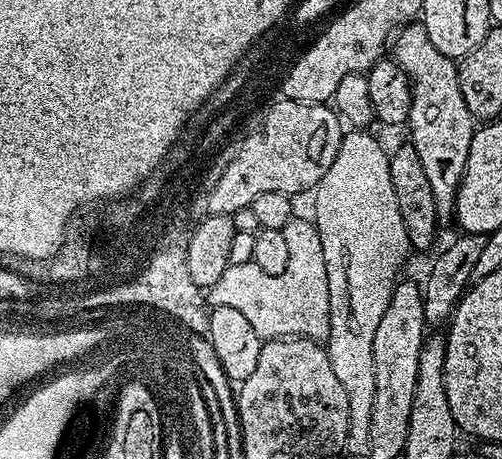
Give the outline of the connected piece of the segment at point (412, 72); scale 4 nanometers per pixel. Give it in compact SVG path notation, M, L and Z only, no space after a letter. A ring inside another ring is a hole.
M420 24L401 27L392 43L391 54L408 76L413 92L407 123L408 141L415 148L419 164L423 164L423 173L431 184L438 219L452 219L457 205L457 189L467 164L467 152L471 152L475 129L474 116L463 100L463 92L459 92L457 62L443 56L443 52L431 44L431 36L427 36L425 27Z

